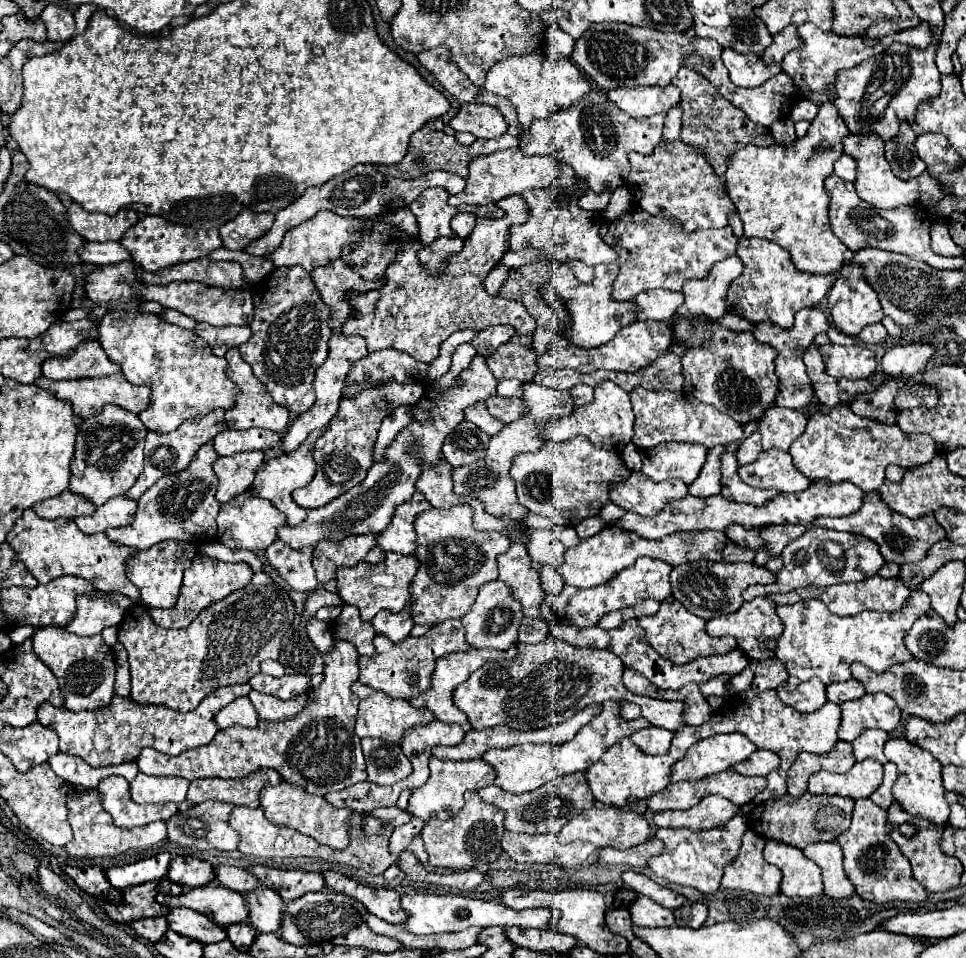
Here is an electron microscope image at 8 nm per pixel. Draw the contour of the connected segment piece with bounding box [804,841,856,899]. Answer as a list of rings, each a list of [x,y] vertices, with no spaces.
[[[836,841],[832,843],[812,843],[804,849],[804,855],[812,859],[822,869],[824,893],[834,899],[852,897],[856,891],[852,881],[846,877],[842,867],[842,851]]]

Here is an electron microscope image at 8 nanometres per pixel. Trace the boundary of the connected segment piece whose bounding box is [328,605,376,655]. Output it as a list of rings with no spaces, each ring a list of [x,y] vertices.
[[[346,605],[342,609],[340,617],[328,625],[328,629],[334,639],[348,641],[348,643],[356,645],[360,655],[376,655],[376,649],[372,645],[372,639],[376,635],[374,627],[360,619],[358,607]]]

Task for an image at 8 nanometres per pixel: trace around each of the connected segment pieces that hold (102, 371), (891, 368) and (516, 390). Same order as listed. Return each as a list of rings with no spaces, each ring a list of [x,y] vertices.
[[[94,339],[82,341],[76,349],[68,351],[66,357],[50,357],[42,363],[42,375],[50,379],[82,379],[82,377],[104,377],[118,373],[120,365],[112,363],[104,355],[100,343]]]
[[[904,345],[892,347],[882,357],[882,369],[888,377],[916,377],[922,375],[926,361],[932,357],[934,349],[928,345]]]
[[[516,379],[498,381],[498,395],[502,397],[520,397],[522,395],[522,383]]]

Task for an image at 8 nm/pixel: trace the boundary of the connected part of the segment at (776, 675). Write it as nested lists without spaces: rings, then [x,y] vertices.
[[[772,657],[760,663],[754,663],[754,681],[750,687],[752,691],[762,693],[768,689],[778,689],[786,679],[788,679],[788,671],[776,657]]]

